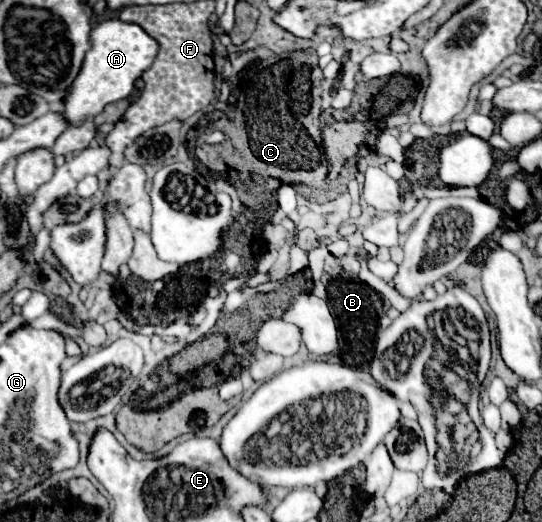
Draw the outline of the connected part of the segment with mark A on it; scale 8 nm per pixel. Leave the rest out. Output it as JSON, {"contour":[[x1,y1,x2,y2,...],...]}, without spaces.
{"contour":[[119,19,101,21,93,27,89,37,91,49,85,53,79,75,69,87,67,97,61,101,61,113,71,127,83,125,89,117,99,115,105,105,129,97,135,87,135,81,147,71,159,51,157,41,149,39,141,27,135,23,121,23]]}

